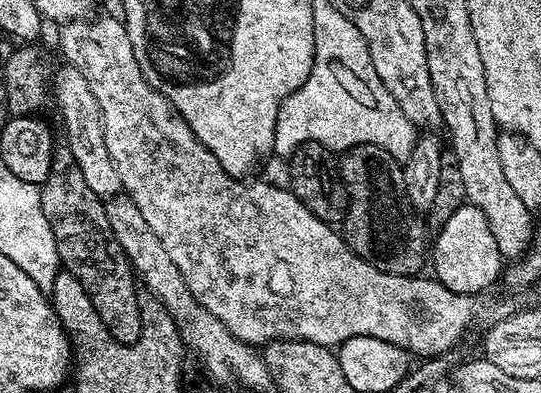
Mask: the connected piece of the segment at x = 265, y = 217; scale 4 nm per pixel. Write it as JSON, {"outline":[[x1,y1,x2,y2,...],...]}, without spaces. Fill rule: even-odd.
{"outline":[[101,16,98,20,92,20,74,20,60,25,61,52,69,59,66,61,72,67,77,68,79,74,83,74,83,78,87,78,87,86,91,86,91,94,95,94,95,102,99,102,103,138,107,142,107,154,111,154,111,162,121,179,124,195,132,200,135,206,139,206,139,214,143,214,147,226,151,226,151,230,159,237,159,242,163,242,163,250,167,250,167,258,171,258,171,262,175,262,176,268,179,269,179,274,183,274,183,282,187,282,187,290,191,290,191,294,195,294,195,298,201,305,211,314,215,314,215,318,219,318,219,322,223,322,223,326,227,326,227,330,231,330,235,338,254,346,264,346,273,340,287,339,339,346,352,336,370,336,371,338,383,338,383,342,391,342,414,357,430,358,451,353,453,344,459,343,464,338,468,328,473,328,476,324,492,326,511,318,518,312,518,305,513,305,512,298,514,297,509,294,468,296,447,290,447,286,443,286,438,280,428,275,425,277,425,274,416,276,387,274,363,257,354,254,346,244,344,235,336,227,324,224,322,220,315,218,315,214,311,214,311,210,307,210,307,206,303,206,303,202,299,202,299,198,295,198,295,194,290,192,288,187,281,185,280,188,277,184,268,184,265,180,257,180,258,178,229,176,227,170,219,166,215,154,211,154,211,150,207,150,207,146,203,146,199,138,195,138,187,121,170,106,169,99,156,92,147,82,147,78,143,78,143,70,139,70,139,62,135,62,135,50,131,50,131,38,127,34,124,23,118,17,116,20,113,16]]}

